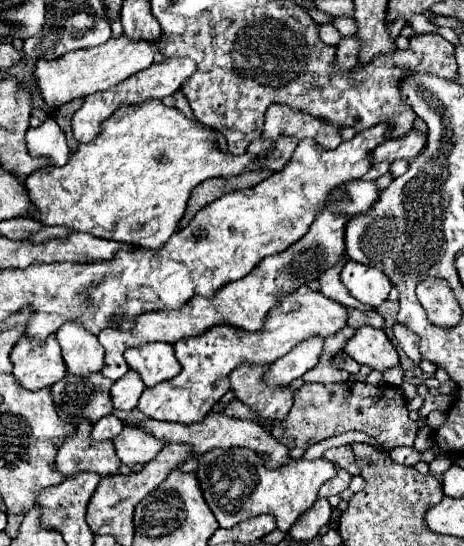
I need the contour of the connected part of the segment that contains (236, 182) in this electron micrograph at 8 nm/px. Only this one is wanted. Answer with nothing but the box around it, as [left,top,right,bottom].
[179,168,273,228]

